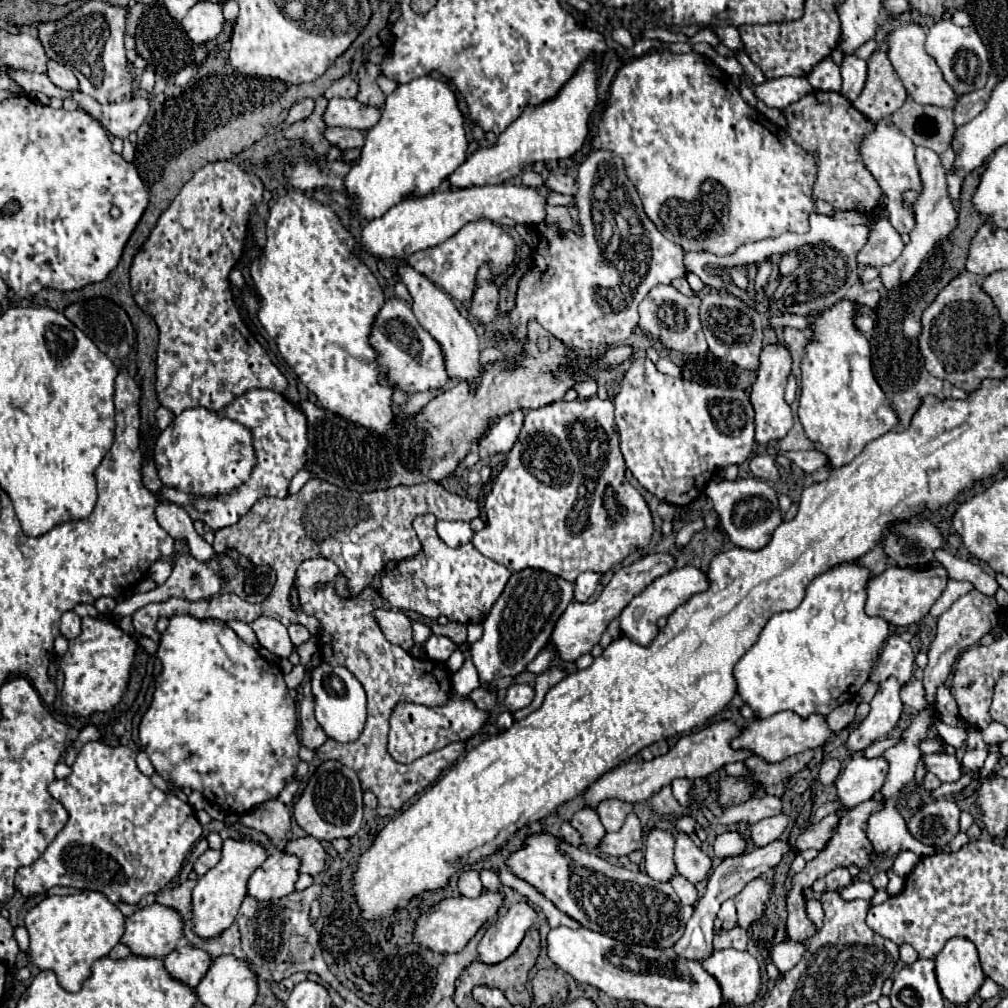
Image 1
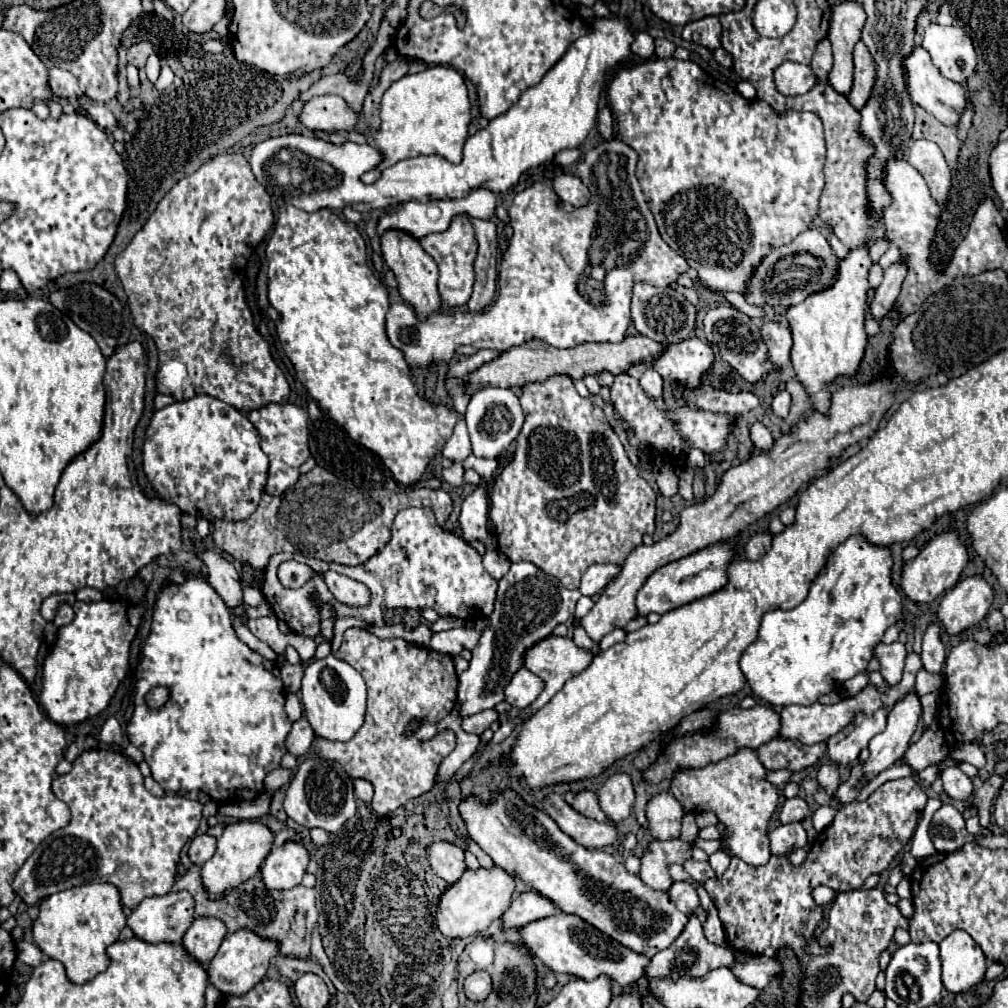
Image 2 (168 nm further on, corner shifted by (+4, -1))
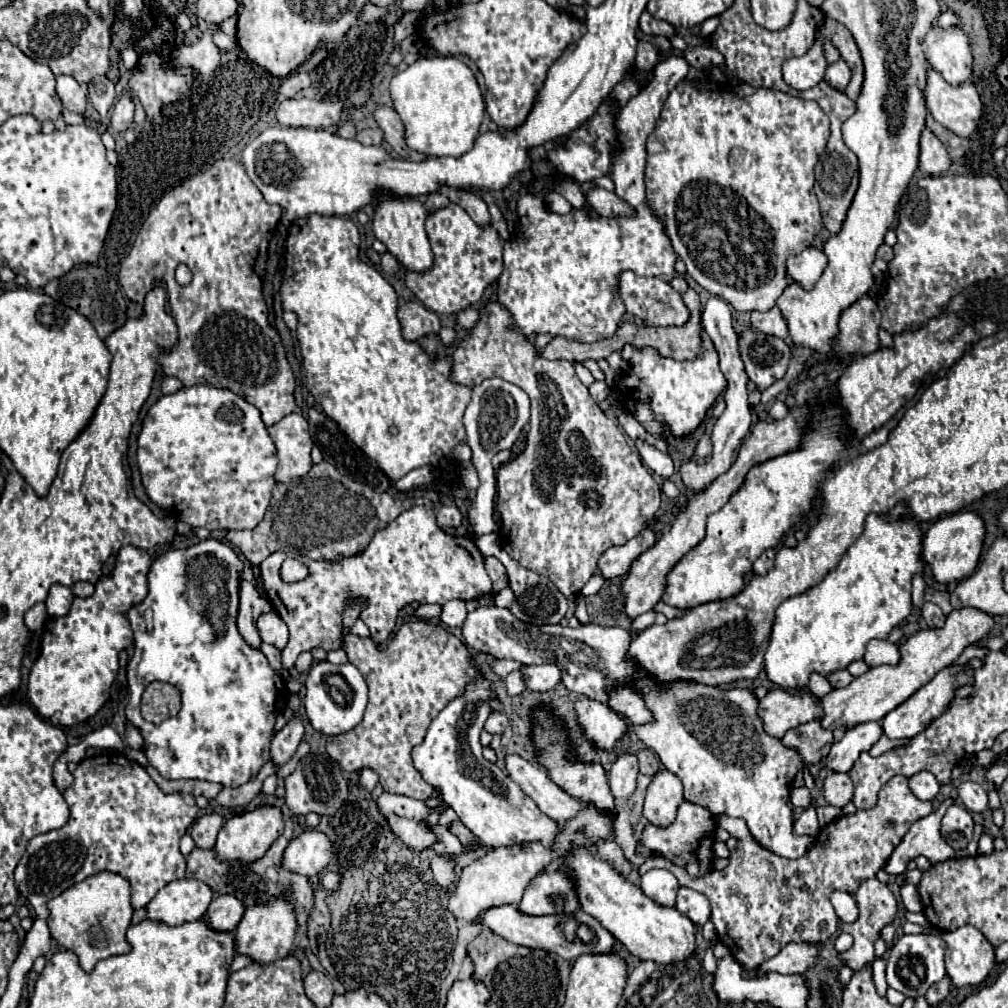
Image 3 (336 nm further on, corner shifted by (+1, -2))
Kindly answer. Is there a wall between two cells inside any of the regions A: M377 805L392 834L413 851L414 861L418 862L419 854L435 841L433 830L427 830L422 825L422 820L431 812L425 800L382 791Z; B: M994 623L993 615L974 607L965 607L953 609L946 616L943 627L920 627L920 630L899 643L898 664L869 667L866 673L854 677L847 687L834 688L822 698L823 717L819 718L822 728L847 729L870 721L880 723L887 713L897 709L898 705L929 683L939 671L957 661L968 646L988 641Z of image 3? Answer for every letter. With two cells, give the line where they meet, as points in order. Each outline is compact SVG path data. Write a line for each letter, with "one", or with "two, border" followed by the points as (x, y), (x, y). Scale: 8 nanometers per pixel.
A: one
B: one

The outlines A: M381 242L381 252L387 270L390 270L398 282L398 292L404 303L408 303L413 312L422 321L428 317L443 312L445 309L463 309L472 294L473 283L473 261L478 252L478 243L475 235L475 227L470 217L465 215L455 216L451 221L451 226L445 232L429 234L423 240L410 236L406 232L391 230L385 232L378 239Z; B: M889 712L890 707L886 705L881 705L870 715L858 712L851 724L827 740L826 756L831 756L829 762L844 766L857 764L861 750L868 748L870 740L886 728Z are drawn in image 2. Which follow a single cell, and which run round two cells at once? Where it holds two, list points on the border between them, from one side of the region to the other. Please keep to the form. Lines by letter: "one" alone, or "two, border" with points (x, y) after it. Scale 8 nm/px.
A: two, border (420, 241), (420, 247), (437, 266), (437, 291), (443, 308)
B: one

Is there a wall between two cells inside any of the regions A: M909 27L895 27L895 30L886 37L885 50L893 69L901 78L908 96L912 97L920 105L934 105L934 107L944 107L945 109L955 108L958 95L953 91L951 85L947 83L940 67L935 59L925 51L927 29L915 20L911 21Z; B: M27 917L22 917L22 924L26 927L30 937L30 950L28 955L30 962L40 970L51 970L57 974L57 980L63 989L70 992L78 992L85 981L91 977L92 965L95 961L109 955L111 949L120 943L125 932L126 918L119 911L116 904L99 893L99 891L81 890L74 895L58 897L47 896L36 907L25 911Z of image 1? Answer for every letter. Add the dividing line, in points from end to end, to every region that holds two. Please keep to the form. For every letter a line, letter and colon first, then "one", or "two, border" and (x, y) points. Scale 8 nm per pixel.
A: one
B: one

